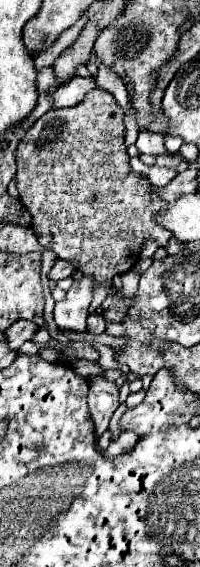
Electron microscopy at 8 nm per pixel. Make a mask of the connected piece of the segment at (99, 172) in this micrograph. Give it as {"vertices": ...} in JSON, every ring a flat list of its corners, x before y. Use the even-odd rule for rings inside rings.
{"vertices":[[93,89,83,103,69,109,47,111,25,133,17,147,17,189,21,203,33,217,33,233,45,249,57,253,59,259,69,261,77,271,91,275,97,283,111,281,115,275,129,271,139,261,139,251,145,241,155,241,167,247,173,233,161,227,155,217,165,211,167,203,155,197,155,187,145,175,137,175,129,167,125,145,123,111,111,93],[37,137,55,137,55,141,41,141]]}

